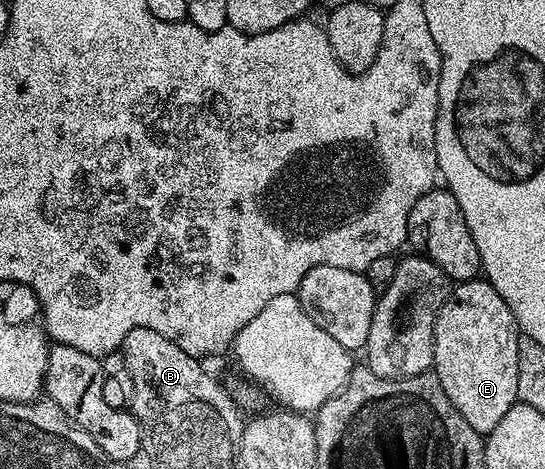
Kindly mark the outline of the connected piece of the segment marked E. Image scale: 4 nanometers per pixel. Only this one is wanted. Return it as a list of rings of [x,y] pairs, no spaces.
[[[485,278],[465,280],[452,287],[451,295],[444,300],[435,315],[435,363],[433,374],[441,382],[449,402],[480,434],[489,434],[509,414],[519,400],[518,344],[521,333],[515,315],[509,310],[505,298]]]

